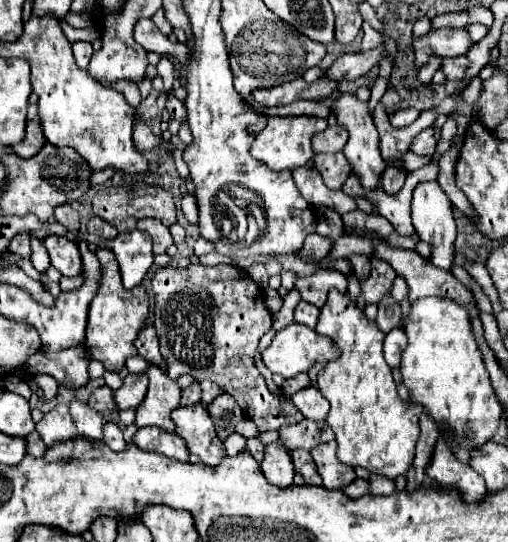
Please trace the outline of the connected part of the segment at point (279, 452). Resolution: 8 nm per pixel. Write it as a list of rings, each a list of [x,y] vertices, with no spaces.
[[[280,440],[266,446],[266,454],[264,454],[264,460],[260,466],[262,466],[264,478],[270,484],[280,486],[280,488],[286,488],[292,484],[292,478],[294,478],[292,458]]]

